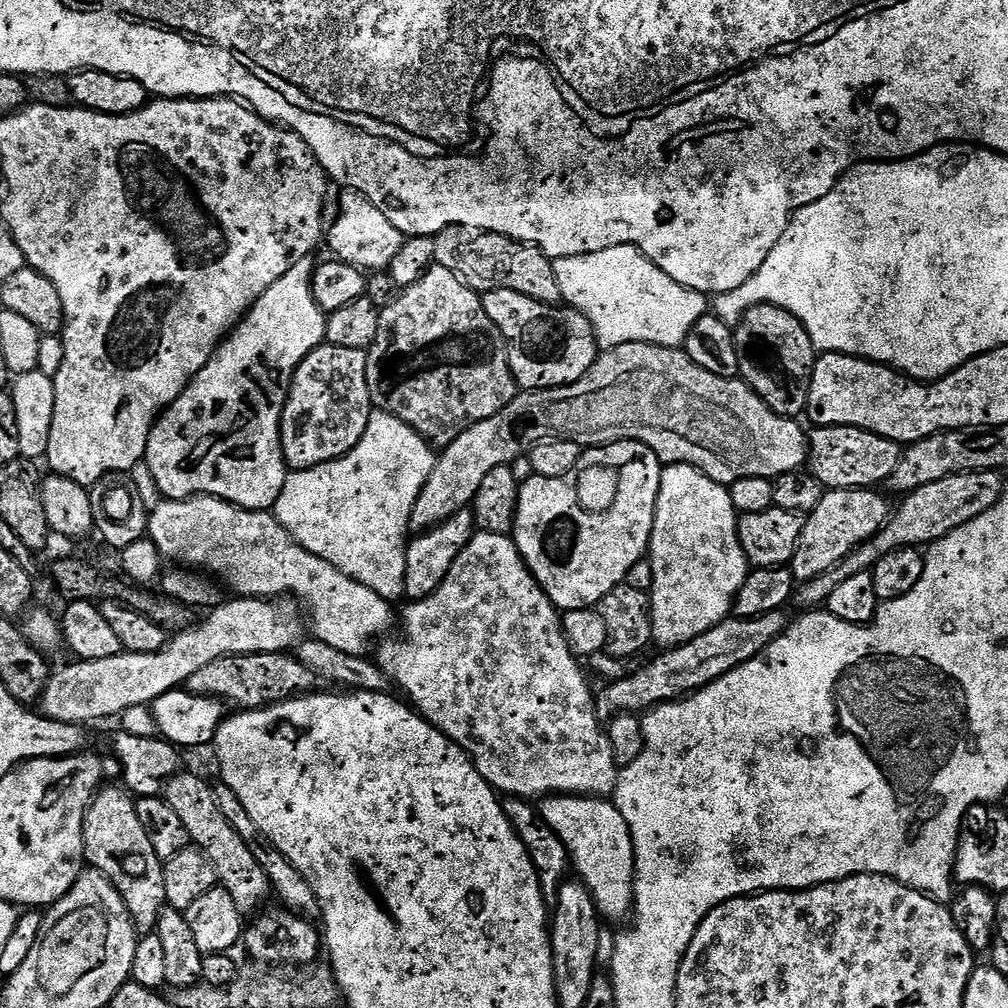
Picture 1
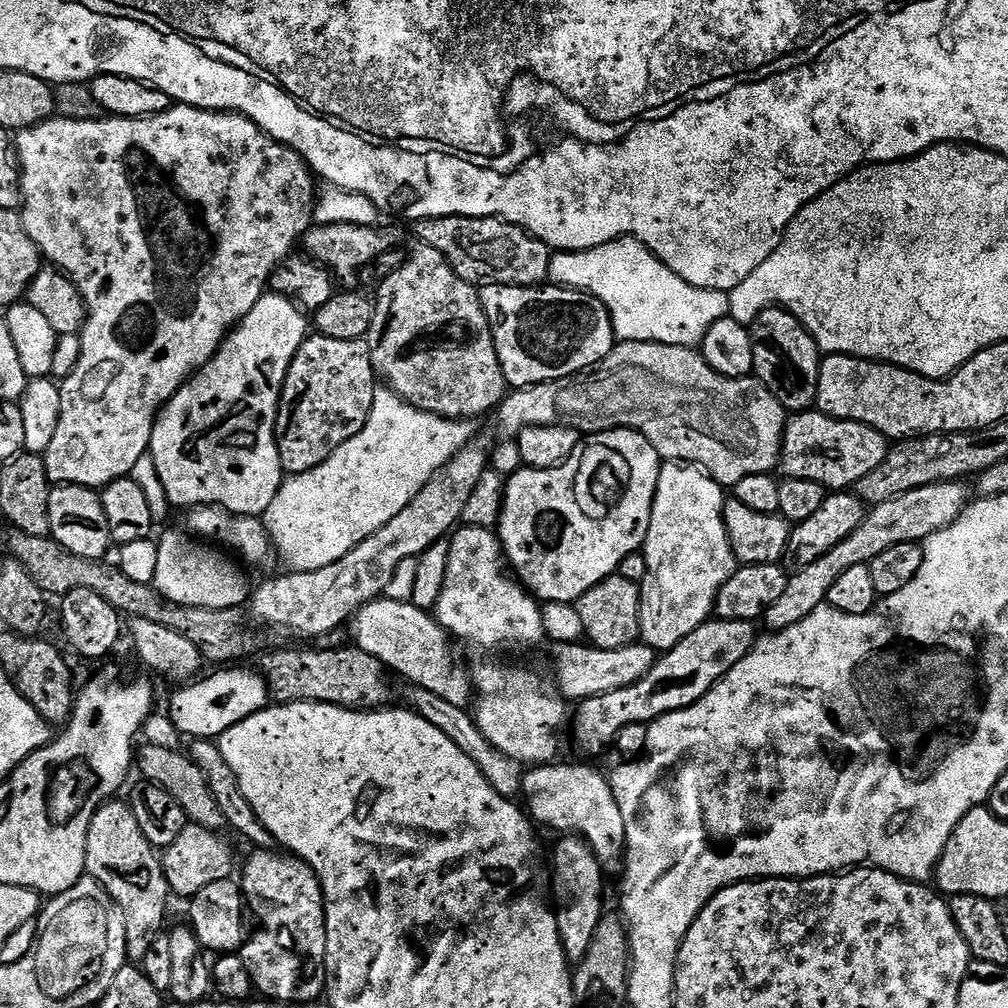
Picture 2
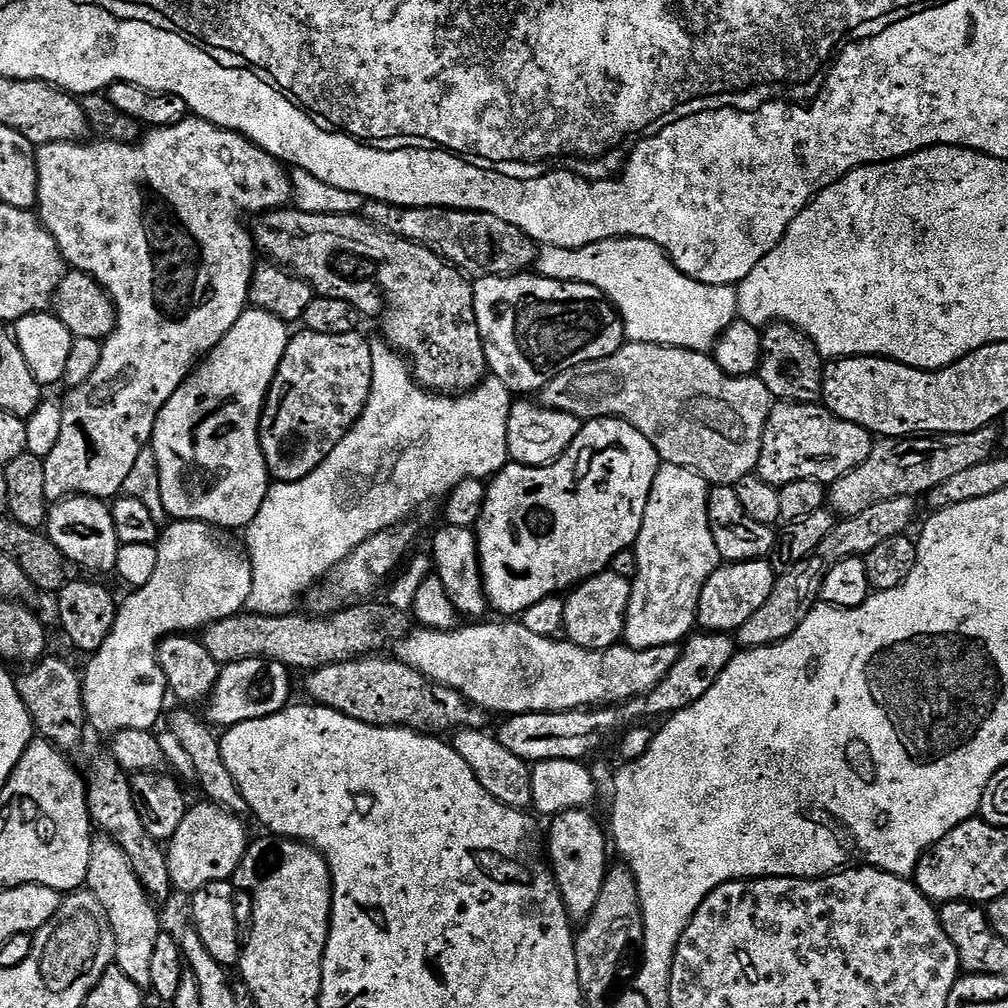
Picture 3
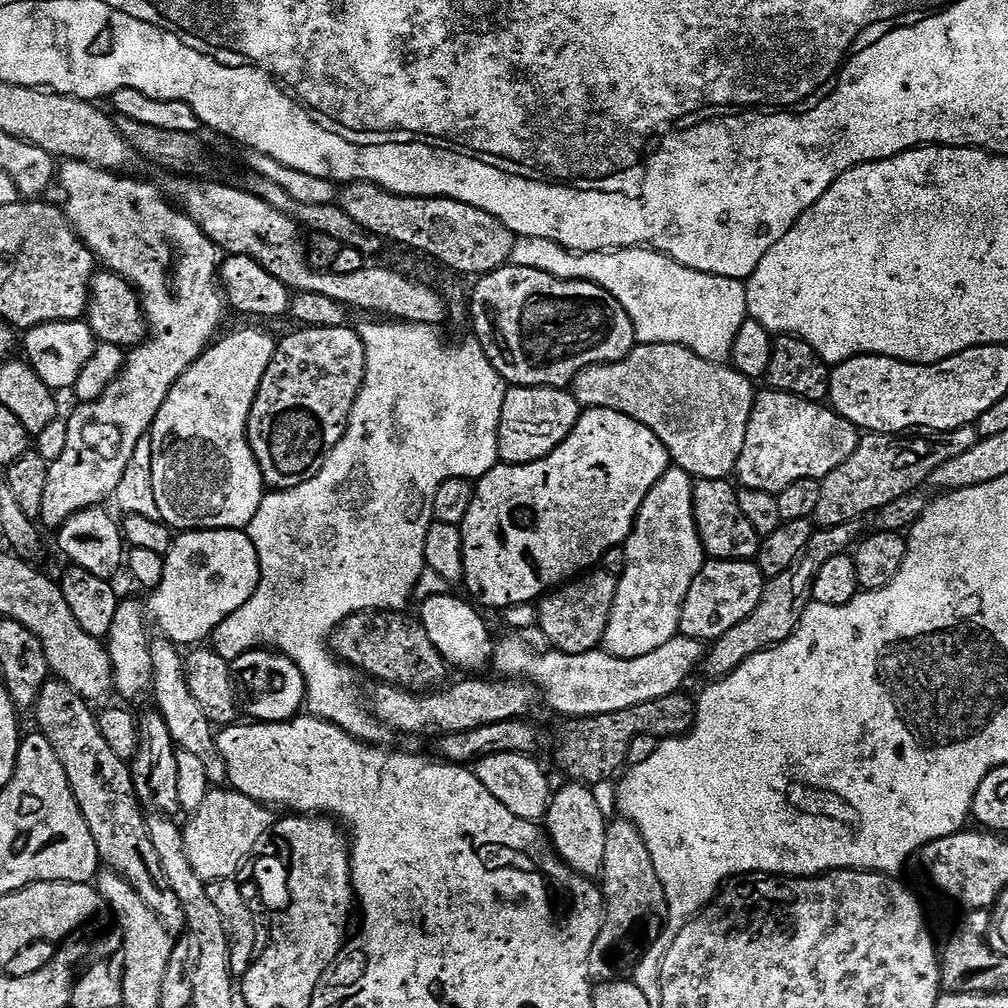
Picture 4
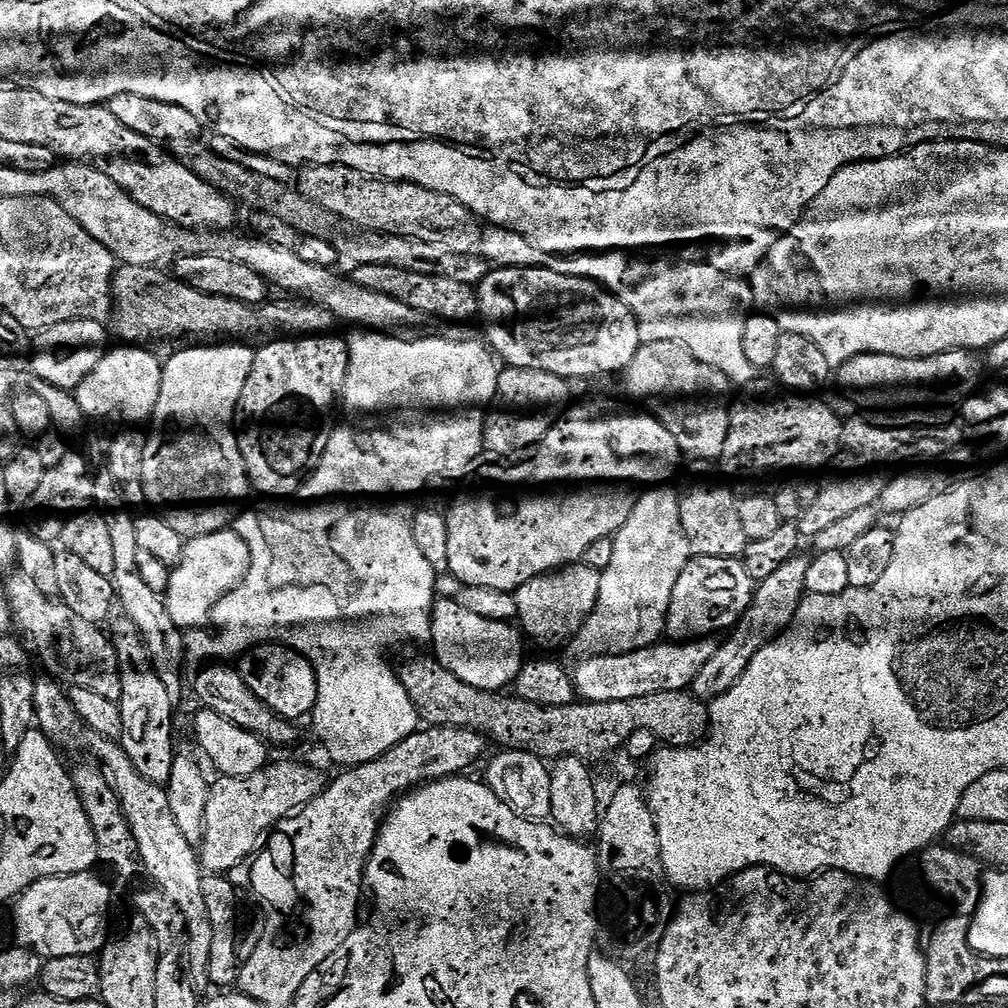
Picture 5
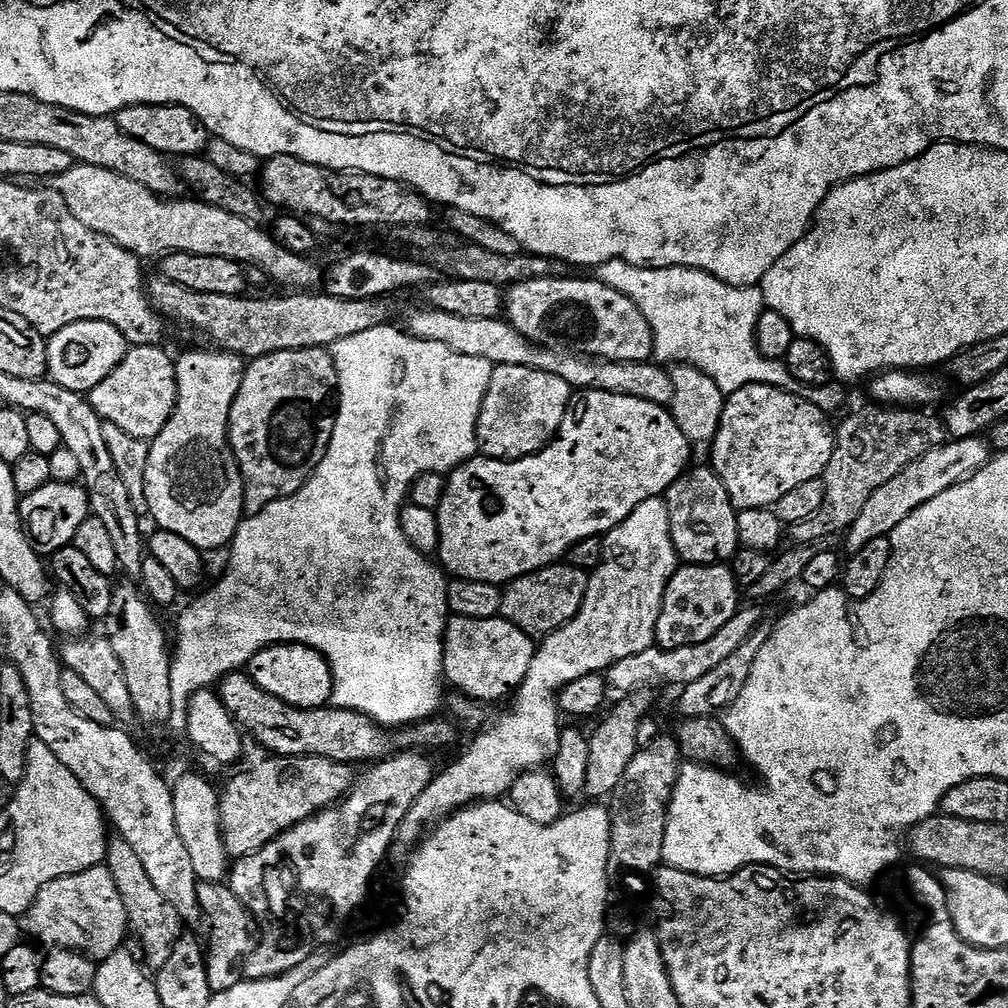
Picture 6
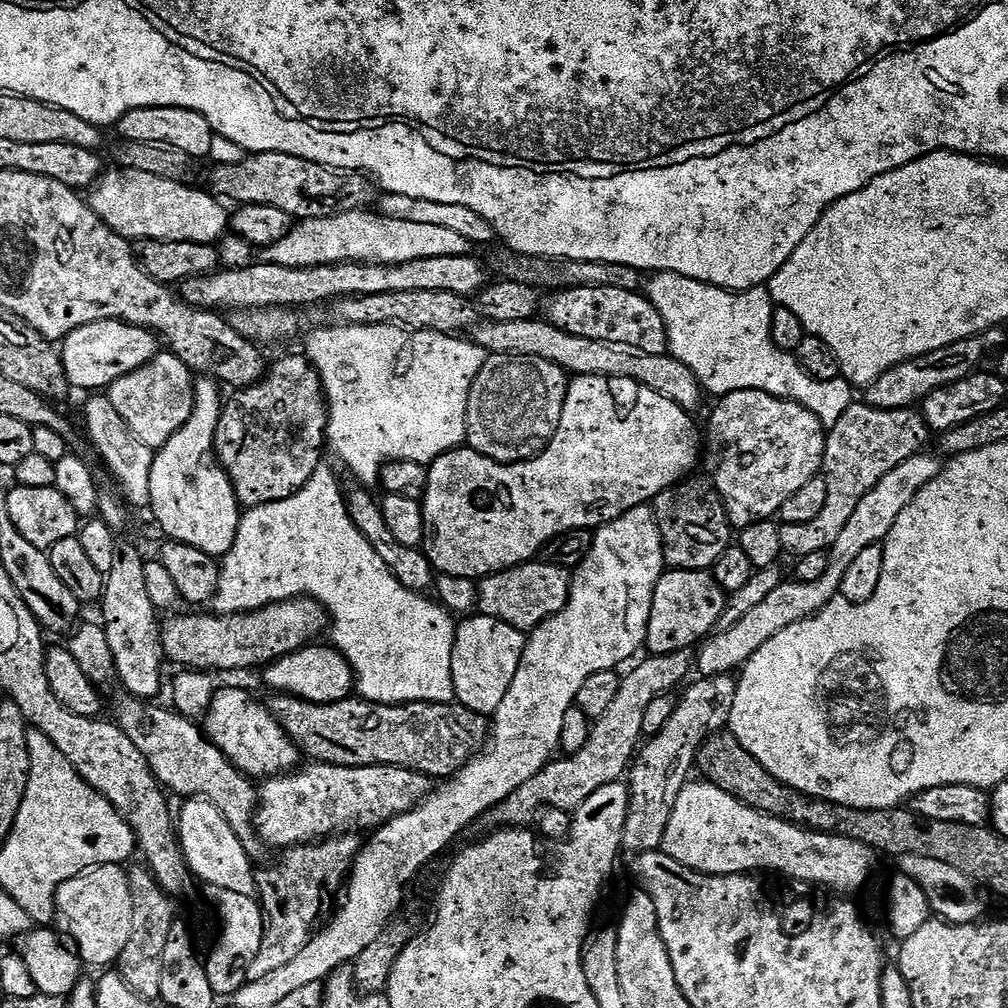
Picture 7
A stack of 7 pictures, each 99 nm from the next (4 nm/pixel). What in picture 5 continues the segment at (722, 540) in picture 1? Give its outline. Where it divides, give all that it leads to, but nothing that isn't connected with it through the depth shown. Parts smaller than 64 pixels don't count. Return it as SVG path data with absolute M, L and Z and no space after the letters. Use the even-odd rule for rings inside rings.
M658 486L639 497L635 510L628 521L614 537L614 558L610 568L602 572L602 590L598 596L592 617L584 623L580 635L574 641L574 649L580 658L599 656L625 656L627 652L637 652L651 648L665 635L664 623L670 610L670 598L682 570L686 570L689 560L693 559L690 542L686 542L686 530L682 530L680 497L668 486Z

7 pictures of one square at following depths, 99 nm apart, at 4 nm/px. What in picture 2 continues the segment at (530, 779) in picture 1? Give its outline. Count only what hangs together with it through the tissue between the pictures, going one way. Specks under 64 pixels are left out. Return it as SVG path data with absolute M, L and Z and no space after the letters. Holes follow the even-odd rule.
M460 526L451 533L450 539L447 541L447 546L448 561L446 562L446 572L439 581L440 593L436 599L434 615L436 617L436 622L443 626L449 636L455 638L459 643L461 640L464 644L473 644L474 647L481 648L484 652L496 652L499 648L512 648L515 644L520 648L532 648L535 644L545 643L546 637L544 634L544 623L542 622L542 608L536 597L519 583L511 582L512 584L507 584L507 582L504 581L503 574L500 573L500 564L502 565L502 549L495 531L487 528L469 528L467 526ZM488 664L485 666L485 668L475 669L473 667L470 672L470 680L475 688L474 708L476 704L476 712L474 711L474 719L476 725L478 726L478 730L486 738L486 742L490 742L490 746L494 746L496 749L498 749L498 751L500 751L500 753L502 753L507 760L514 760L521 766L539 766L542 764L551 764L557 759L557 757L559 757L556 755L558 755L560 752L560 731L562 731L563 728L565 731L566 725L569 723L570 708L559 695L553 694L553 696L551 696L551 694L544 689L544 684L542 681L540 681L540 678L536 673L530 672L524 668L511 668L511 666L508 664Z

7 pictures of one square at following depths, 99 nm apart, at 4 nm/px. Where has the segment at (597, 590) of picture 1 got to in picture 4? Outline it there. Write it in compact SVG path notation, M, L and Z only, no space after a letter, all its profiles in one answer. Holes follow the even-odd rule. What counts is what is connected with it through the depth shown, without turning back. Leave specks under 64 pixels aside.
M605 408L583 409L577 424L570 430L569 436L552 453L541 458L541 460L518 465L497 462L484 476L475 481L470 508L466 510L464 521L458 526L462 538L462 554L464 555L464 579L462 584L463 587L468 587L469 594L467 593L467 595L477 605L485 604L488 608L503 610L510 606L539 601L541 596L559 588L560 585L567 584L573 578L595 569L601 563L603 555L611 547L618 547L627 541L628 535L632 533L632 525L636 523L636 515L646 498L646 494L650 494L652 487L660 481L662 474L668 471L669 467L670 461L666 446L662 446L658 434L654 434L654 430L642 426L642 422L638 422L626 414L618 414L618 410L606 410Z

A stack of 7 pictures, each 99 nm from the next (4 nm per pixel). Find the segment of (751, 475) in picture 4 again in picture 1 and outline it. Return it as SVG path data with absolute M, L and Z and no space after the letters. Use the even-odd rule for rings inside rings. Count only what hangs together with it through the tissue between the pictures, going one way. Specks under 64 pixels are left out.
M835 424L832 428L823 426L815 429L816 433L807 437L807 467L822 481L825 489L834 488L872 488L883 485L888 477L900 465L901 445L895 440L865 432L862 428L847 428Z

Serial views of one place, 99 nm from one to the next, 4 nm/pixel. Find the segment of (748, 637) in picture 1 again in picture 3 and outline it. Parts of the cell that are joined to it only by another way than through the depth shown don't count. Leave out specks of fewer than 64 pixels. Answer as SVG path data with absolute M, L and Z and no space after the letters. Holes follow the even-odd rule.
M697 631L683 641L680 656L674 666L670 666L666 678L644 696L635 696L623 704L578 708L575 712L523 712L520 716L509 716L503 721L505 724L498 731L498 738L510 754L532 764L541 764L544 760L587 761L587 756L598 751L611 736L619 737L637 722L647 721L644 720L647 716L667 718L698 702L698 698L718 682L722 670L726 670L737 651L738 645L731 635Z

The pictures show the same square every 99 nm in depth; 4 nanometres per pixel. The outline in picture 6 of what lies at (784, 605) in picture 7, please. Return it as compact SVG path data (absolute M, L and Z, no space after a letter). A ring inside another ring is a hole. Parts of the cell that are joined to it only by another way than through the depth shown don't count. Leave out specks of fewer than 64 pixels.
M973 438L971 440L952 440L945 442L934 450L922 454L922 458L910 462L906 470L902 470L886 486L878 486L874 494L870 494L870 502L862 506L862 514L851 526L848 527L846 539L848 539L849 553L862 550L866 542L874 542L883 536L891 537L892 531L898 526L898 522L903 522L905 518L910 518L918 506L930 502L930 498L938 498L950 486L960 483L961 480L967 480L973 476L977 470L983 468L990 459L990 448L987 443L983 444L983 439ZM748 606L741 607L739 612L714 634L714 638L706 638L706 642L686 646L678 650L664 651L655 646L642 650L642 654L622 658L614 667L609 668L606 679L613 689L616 688L620 694L638 691L640 688L652 688L656 684L697 684L703 681L706 674L723 669L727 665L730 657L737 655L743 649L753 632L761 623L760 616L754 609Z

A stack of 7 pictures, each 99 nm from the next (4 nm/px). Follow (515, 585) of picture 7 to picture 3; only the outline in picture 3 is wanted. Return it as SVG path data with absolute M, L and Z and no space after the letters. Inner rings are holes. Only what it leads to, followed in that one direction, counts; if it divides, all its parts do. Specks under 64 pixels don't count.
M610 570L599 572L584 580L567 593L564 600L563 635L569 644L577 644L588 652L603 652L619 645L624 634L624 622L632 585L626 577L619 577Z

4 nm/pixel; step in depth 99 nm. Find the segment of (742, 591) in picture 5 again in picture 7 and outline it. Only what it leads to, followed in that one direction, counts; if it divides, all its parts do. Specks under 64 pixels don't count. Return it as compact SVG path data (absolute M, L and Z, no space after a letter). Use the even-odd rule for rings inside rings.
M668 570L656 583L650 610L646 648L651 655L669 655L696 646L715 629L726 607L726 594L712 577L711 571Z

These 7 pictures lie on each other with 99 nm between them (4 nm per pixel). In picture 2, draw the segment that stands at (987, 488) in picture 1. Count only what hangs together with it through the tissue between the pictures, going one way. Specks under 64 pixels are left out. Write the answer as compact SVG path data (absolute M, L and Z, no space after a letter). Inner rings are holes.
M948 480L944 484L931 484L930 486L918 486L908 493L881 504L873 504L867 509L864 521L852 534L846 534L834 550L826 550L818 562L810 562L810 566L797 568L784 581L782 594L774 603L764 611L762 624L765 624L769 633L781 632L794 622L802 622L806 614L814 614L828 599L830 586L850 570L850 566L862 566L868 564L882 550L890 550L890 546L899 544L920 544L933 536L938 530L952 524L970 503L970 488L967 483Z

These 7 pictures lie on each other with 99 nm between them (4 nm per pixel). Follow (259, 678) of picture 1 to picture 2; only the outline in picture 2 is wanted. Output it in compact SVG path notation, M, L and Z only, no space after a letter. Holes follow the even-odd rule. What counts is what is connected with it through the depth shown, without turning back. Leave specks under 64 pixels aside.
M349 646L349 648L340 648L337 652L330 648L322 652L310 648L280 648L277 652L266 652L259 657L261 660L258 671L268 684L269 697L276 704L310 702L311 704L333 704L339 708L375 710L385 707L391 701L388 699L391 698L392 692L384 681L385 671L374 657L363 652L361 648Z

